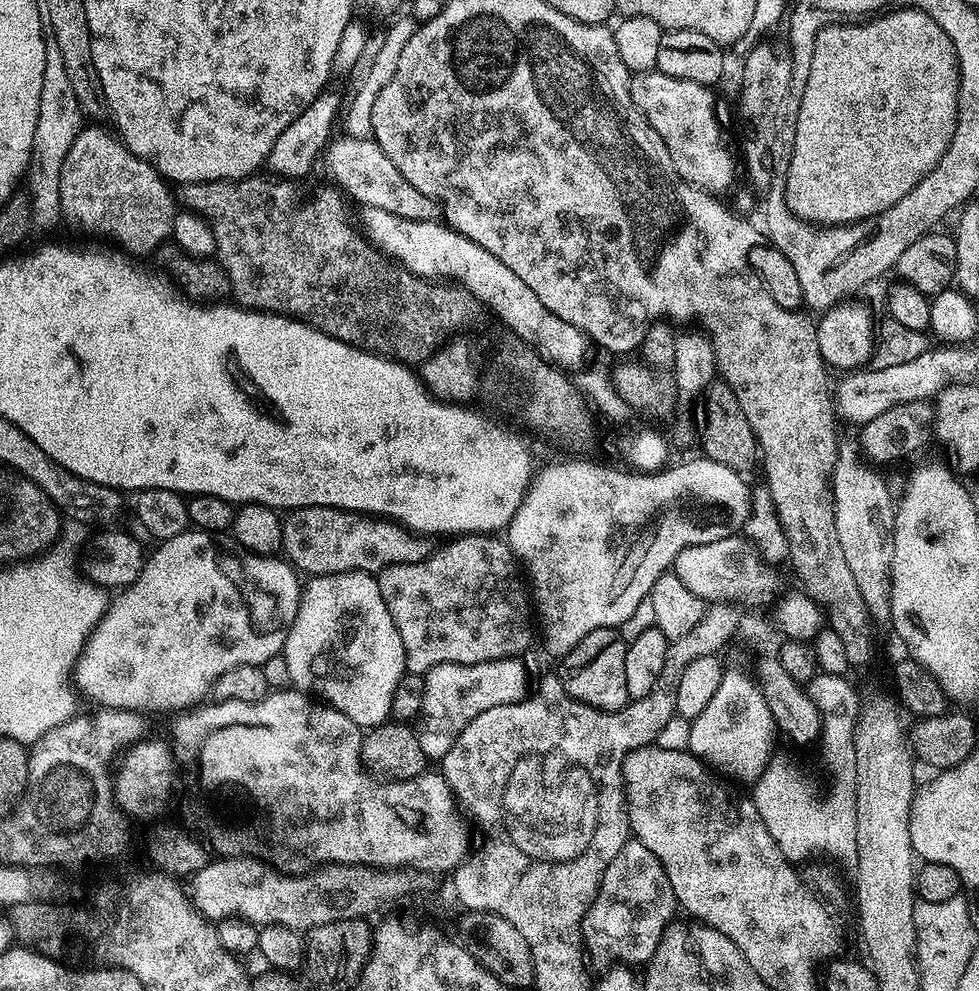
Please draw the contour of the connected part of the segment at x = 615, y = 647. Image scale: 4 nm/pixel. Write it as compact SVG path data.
M599 628L578 646L574 646L559 661L558 675L560 681L566 686L566 690L576 700L589 704L595 708L601 708L604 712L616 712L625 708L630 703L630 697L626 690L626 641L620 637L615 628Z

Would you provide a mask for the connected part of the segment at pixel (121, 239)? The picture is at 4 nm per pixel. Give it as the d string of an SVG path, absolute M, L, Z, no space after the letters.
M84 126L74 138L70 154L62 162L60 211L92 232L113 236L117 240L113 241L130 254L155 253L163 240L171 237L177 197L157 168L135 156L123 140L109 132Z

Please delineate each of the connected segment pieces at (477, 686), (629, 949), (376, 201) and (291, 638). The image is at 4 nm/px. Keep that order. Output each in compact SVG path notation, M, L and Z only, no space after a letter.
M513 658L487 660L481 664L439 664L423 673L426 698L422 700L418 717L422 754L429 761L443 761L450 746L454 746L458 734L462 734L462 730L466 730L468 723L478 718L478 714L523 699L530 688L524 662L523 659Z
M630 838L614 854L610 866L606 866L596 896L580 921L580 938L589 953L592 951L604 960L621 960L624 966L644 966L669 930L675 912L678 912L676 895L662 862L640 840Z
M347 134L341 137L341 140L333 139L322 153L322 164L328 167L328 176L332 179L329 181L335 187L345 194L350 193L350 196L351 188L356 188L351 199L356 199L364 208L390 210L390 214L398 214L402 218L425 219L424 197L406 182L406 178L402 178L402 174L398 174L394 162L390 162L390 158L382 154L375 140Z
M371 572L311 577L300 593L298 614L285 635L282 655L290 670L293 689L315 694L323 703L346 714L361 730L377 728L391 717L394 692L406 674L402 638L394 626L394 618L390 618L390 610L386 610L386 602L382 602L380 581Z

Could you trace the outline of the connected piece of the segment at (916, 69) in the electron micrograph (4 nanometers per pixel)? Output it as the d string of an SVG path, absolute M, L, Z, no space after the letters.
M900 6L897 12L885 11L883 14L873 15L863 22L845 22L842 24L827 24L818 34L814 42L814 59L810 61L810 78L806 78L806 90L802 90L802 98L796 104L798 108L797 128L794 130L793 154L789 160L789 168L782 177L784 192L782 199L792 215L811 226L851 226L861 222L871 221L881 216L894 202L906 198L930 170L946 154L952 145L952 136L956 132L957 90L959 88L959 65L956 53L948 56L856 56L856 48L868 48L868 32L898 32L908 22L908 7Z

